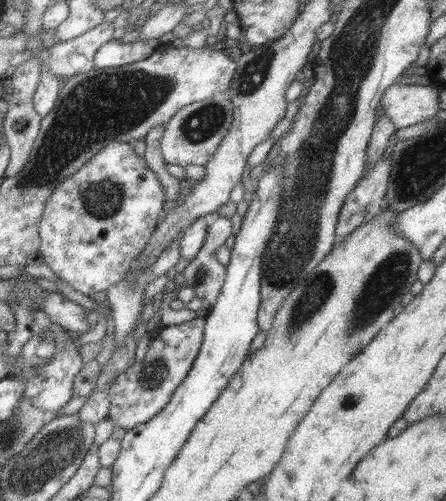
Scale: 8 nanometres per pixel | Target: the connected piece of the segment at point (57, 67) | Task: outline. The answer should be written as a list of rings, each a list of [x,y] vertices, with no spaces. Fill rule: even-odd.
[[[102,22],[76,38],[54,43],[50,47],[48,59],[44,60],[48,72],[61,78],[90,70],[93,67],[94,52],[112,39],[113,30],[110,22]]]

